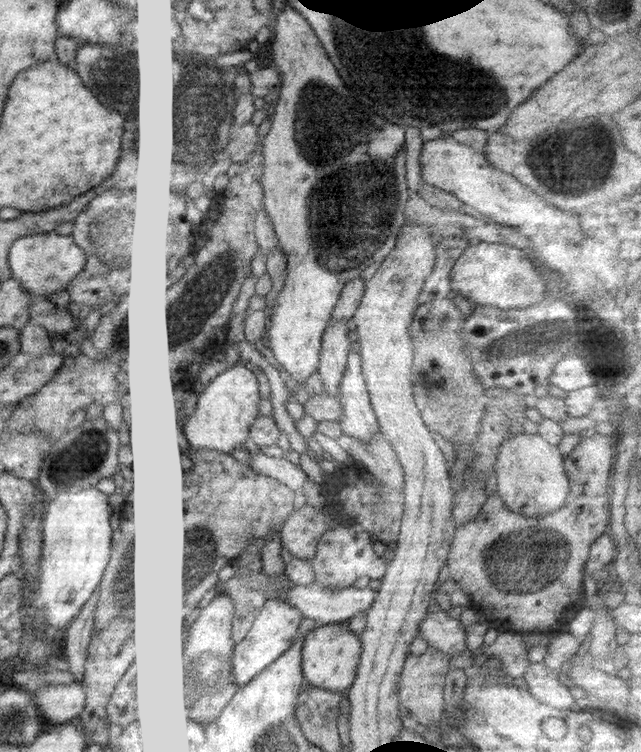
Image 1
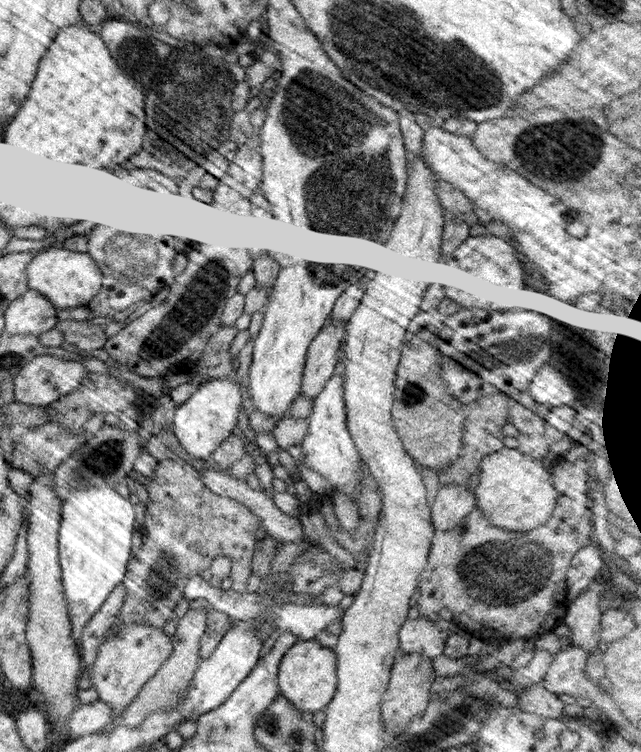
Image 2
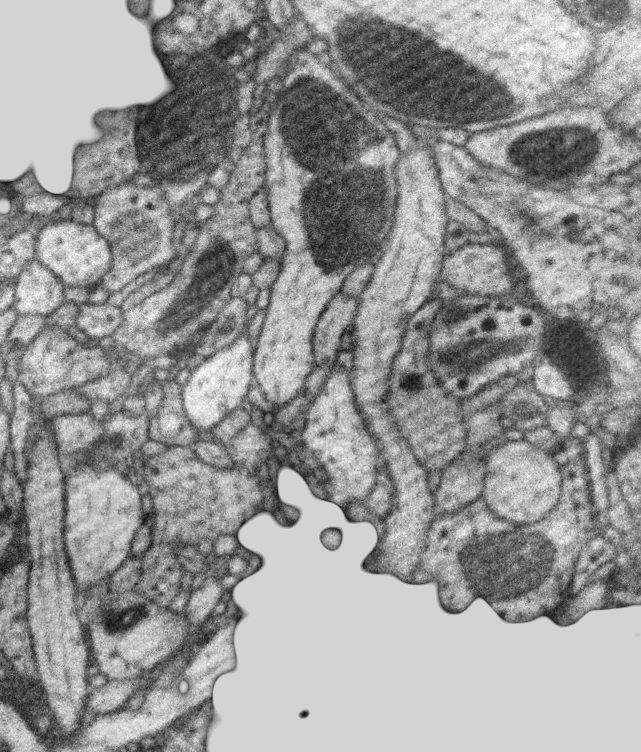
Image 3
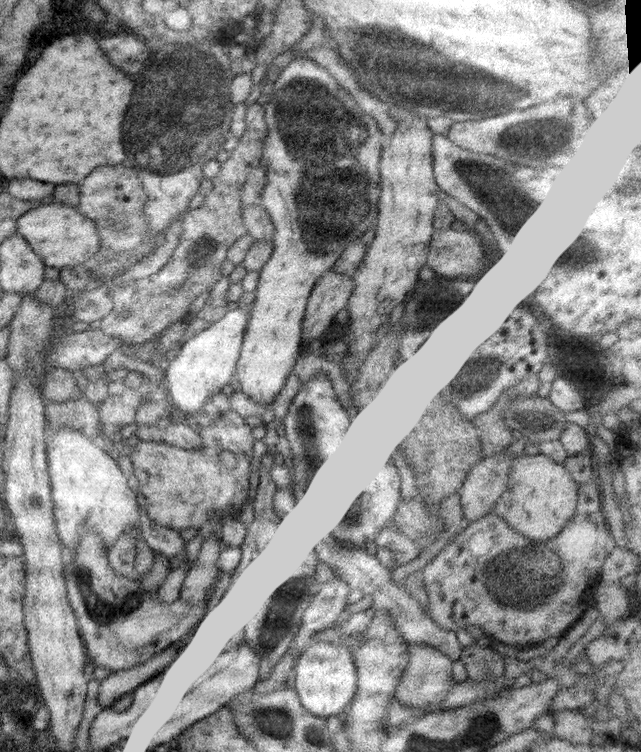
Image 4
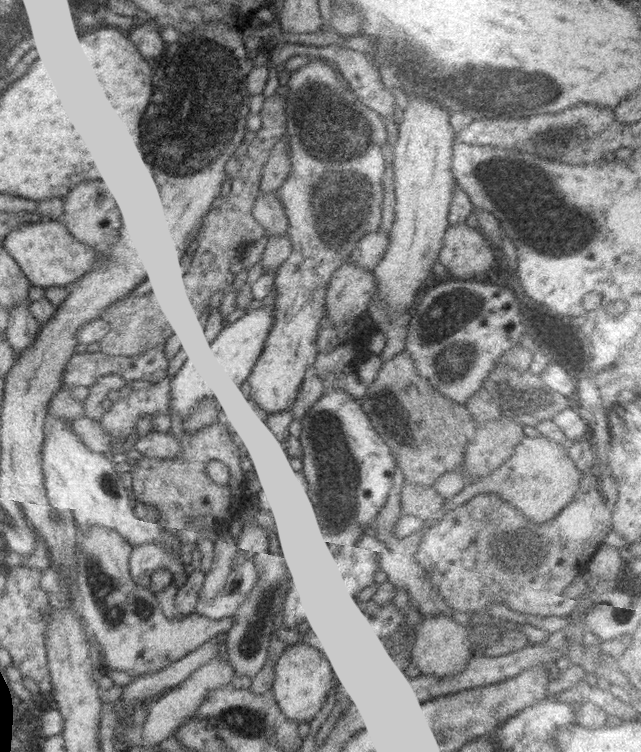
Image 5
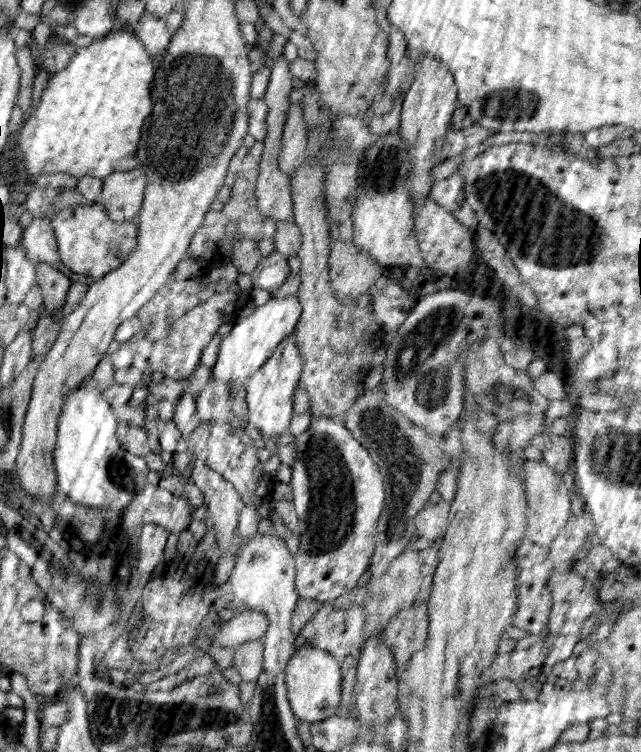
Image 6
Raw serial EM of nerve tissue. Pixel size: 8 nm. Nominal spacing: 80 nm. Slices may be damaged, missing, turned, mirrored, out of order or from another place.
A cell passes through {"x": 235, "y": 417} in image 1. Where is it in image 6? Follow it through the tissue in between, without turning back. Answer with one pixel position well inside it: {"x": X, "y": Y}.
{"x": 249, "y": 345}

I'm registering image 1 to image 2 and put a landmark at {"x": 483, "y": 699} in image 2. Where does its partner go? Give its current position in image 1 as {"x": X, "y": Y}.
{"x": 499, "y": 693}

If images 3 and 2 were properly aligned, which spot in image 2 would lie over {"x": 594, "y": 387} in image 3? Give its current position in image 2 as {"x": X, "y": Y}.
{"x": 592, "y": 397}

